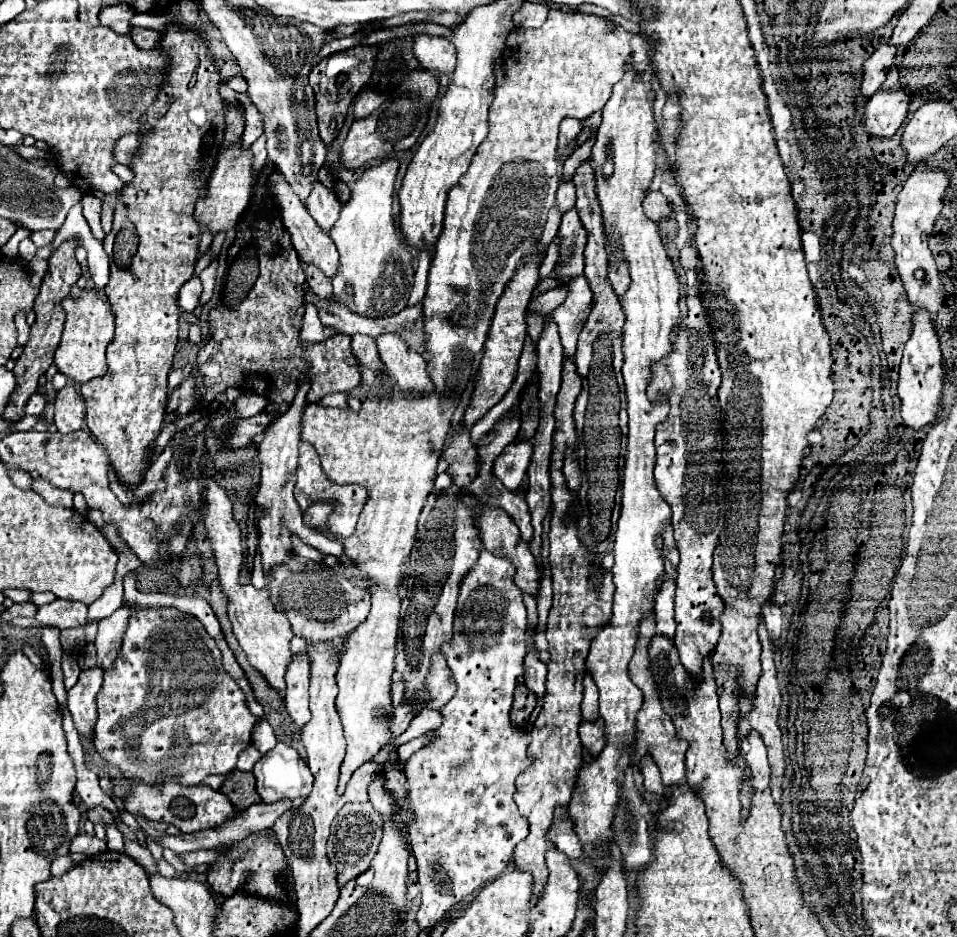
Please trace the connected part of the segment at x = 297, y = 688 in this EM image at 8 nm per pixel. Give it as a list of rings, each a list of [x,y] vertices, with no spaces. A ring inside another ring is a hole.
[[[293,656],[289,670],[287,670],[287,698],[285,708],[291,720],[301,730],[307,720],[311,720],[309,710],[309,656]]]

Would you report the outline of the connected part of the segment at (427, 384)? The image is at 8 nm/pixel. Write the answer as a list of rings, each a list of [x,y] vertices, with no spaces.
[[[387,332],[375,338],[379,356],[385,364],[385,370],[391,378],[395,378],[401,390],[417,390],[431,392],[433,384],[427,376],[427,364],[421,354],[415,352],[399,334]]]

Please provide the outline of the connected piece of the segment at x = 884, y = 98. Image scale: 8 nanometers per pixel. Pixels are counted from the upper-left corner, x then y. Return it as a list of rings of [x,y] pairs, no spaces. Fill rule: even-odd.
[[[903,88],[879,90],[865,106],[865,130],[871,136],[893,136],[909,114],[911,96]]]

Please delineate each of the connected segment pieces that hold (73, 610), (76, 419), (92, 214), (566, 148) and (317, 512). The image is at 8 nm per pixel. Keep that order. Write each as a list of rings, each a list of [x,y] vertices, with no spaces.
[[[55,600],[37,610],[37,620],[41,624],[51,624],[57,628],[75,628],[85,622],[87,606],[75,604],[71,600]]]
[[[65,386],[55,396],[55,426],[61,434],[69,434],[83,428],[85,410],[83,400],[75,386]]]
[[[83,196],[83,216],[89,222],[91,234],[97,240],[103,240],[105,232],[101,228],[101,220],[99,220],[101,218],[101,200],[97,196]]]
[[[567,118],[567,120],[561,122],[561,128],[559,128],[559,156],[557,156],[559,162],[563,162],[571,154],[571,148],[575,146],[575,140],[581,134],[581,130],[583,130],[583,126],[581,126],[579,120]]]
[[[313,504],[305,516],[303,516],[303,522],[311,528],[323,528],[327,524],[327,518],[331,514],[331,504]]]

